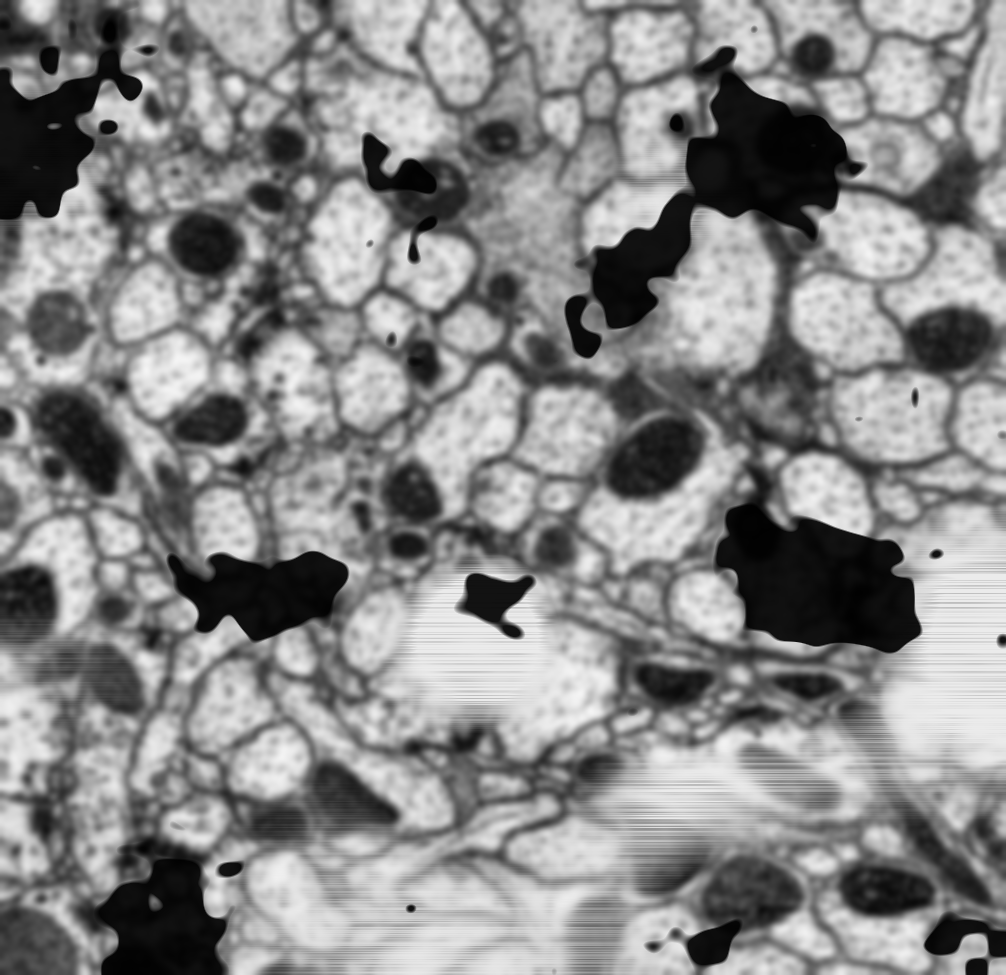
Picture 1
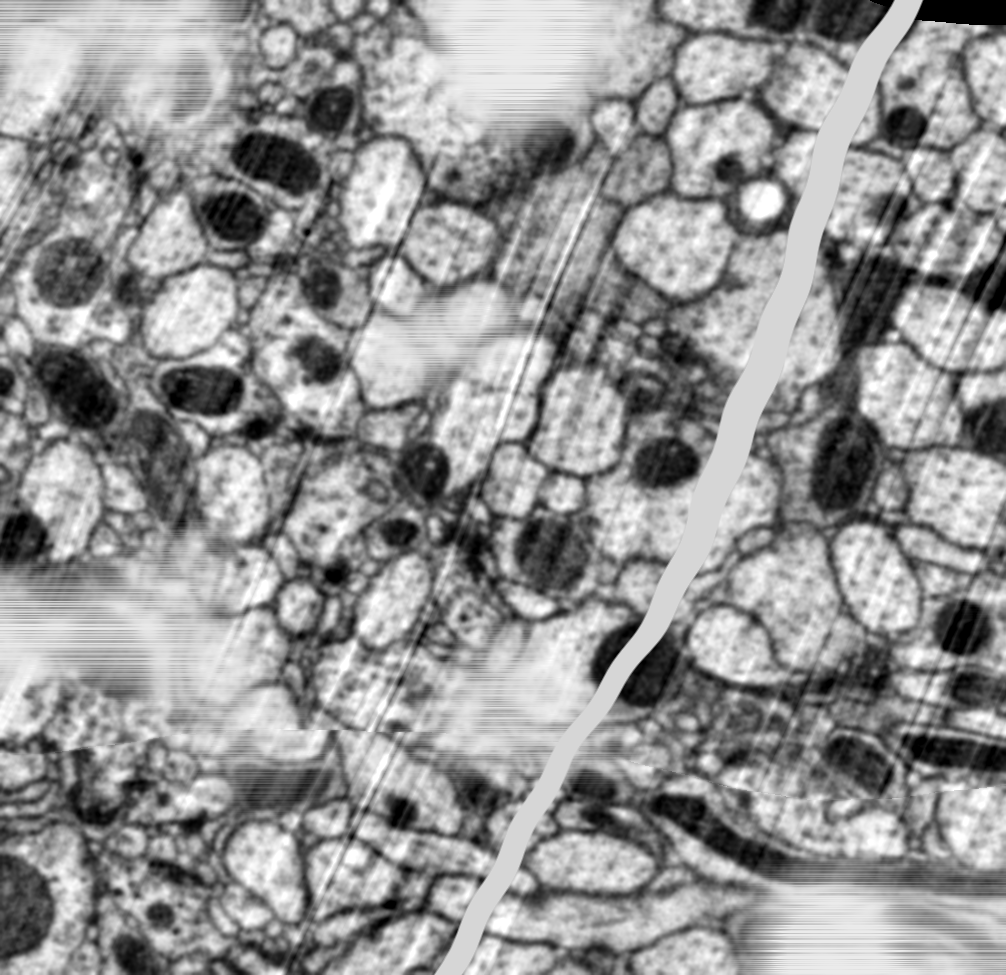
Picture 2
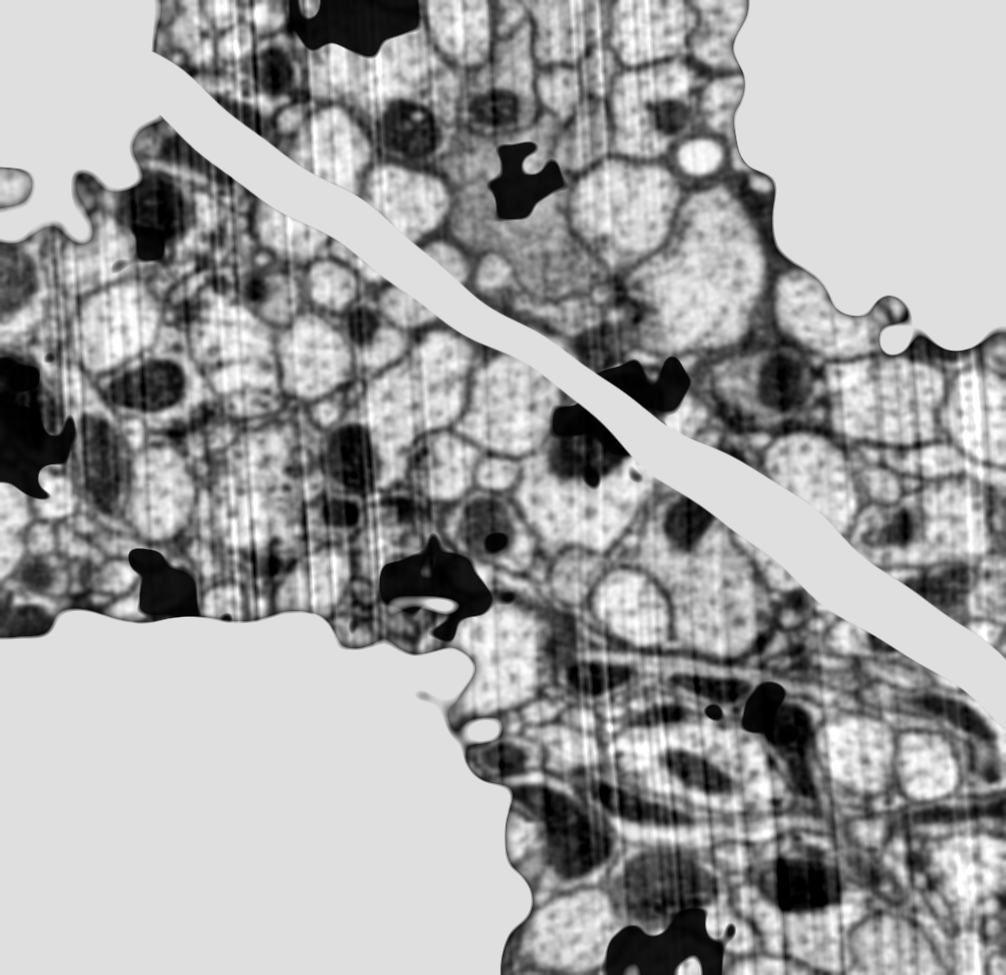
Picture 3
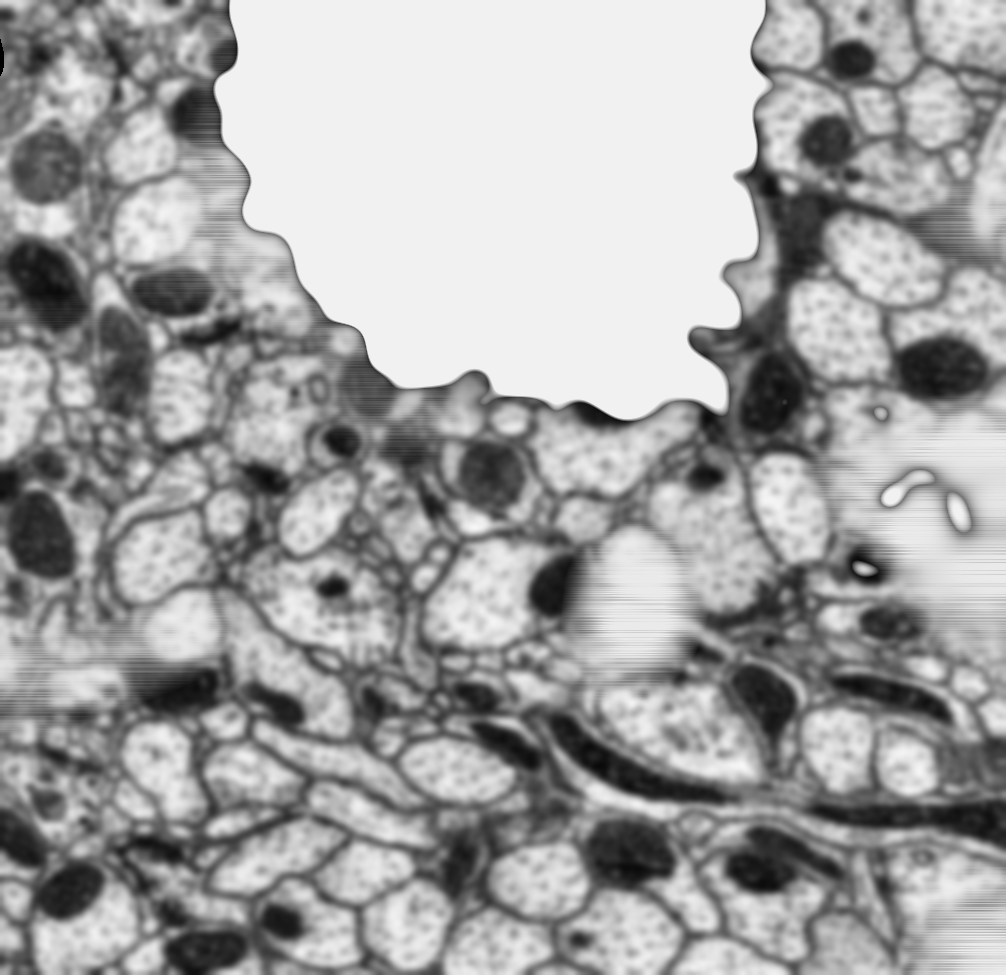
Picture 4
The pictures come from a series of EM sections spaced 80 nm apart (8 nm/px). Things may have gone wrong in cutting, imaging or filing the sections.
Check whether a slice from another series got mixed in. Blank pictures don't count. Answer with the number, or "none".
none

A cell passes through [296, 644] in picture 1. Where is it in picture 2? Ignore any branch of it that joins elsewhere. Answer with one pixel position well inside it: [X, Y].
[298, 607]

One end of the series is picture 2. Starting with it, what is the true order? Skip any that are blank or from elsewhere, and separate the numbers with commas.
2, 4, 3, 1

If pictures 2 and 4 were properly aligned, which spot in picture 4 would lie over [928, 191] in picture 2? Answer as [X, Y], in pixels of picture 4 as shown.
[875, 126]

